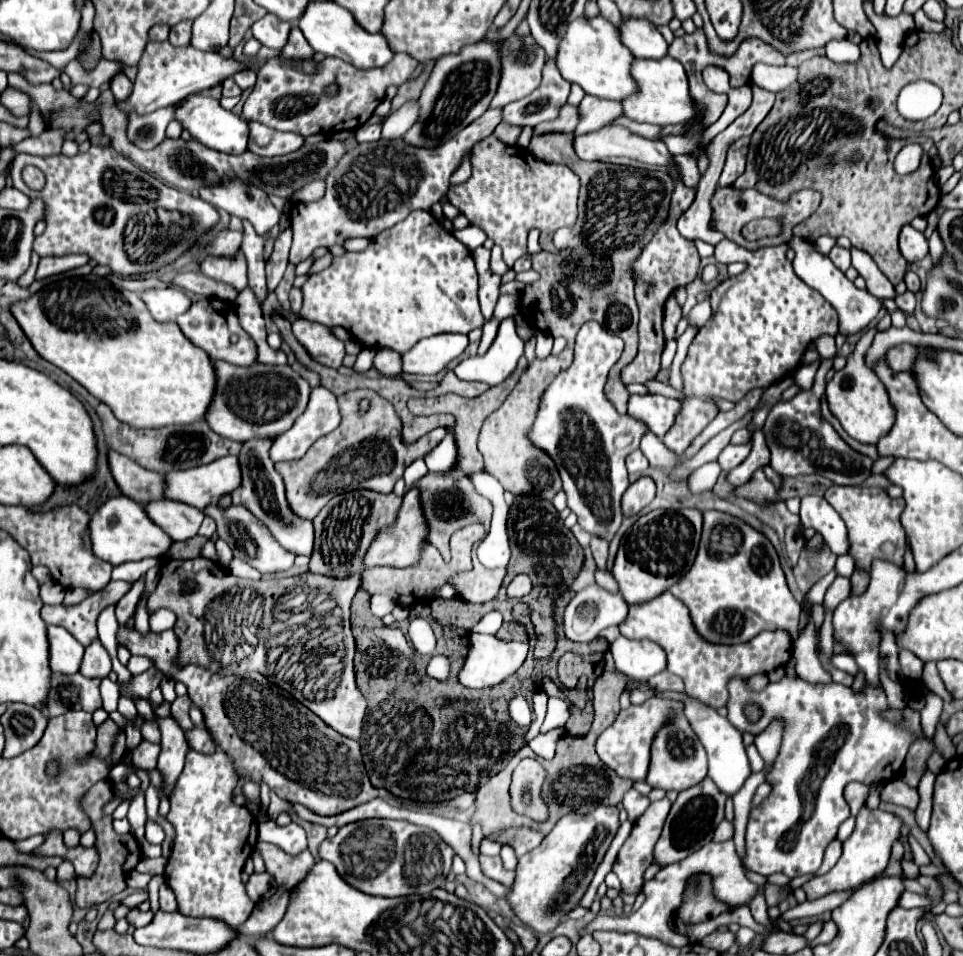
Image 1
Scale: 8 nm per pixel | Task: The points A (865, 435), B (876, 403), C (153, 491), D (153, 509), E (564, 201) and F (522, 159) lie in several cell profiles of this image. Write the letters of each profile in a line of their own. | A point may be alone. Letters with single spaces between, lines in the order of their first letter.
A B
C
D
E F

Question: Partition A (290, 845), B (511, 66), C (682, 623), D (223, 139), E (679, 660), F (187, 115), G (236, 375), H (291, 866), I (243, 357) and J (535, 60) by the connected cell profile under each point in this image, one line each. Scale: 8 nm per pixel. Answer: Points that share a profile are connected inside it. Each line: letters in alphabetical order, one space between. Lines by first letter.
A
B J
C E
D F
G
H
I

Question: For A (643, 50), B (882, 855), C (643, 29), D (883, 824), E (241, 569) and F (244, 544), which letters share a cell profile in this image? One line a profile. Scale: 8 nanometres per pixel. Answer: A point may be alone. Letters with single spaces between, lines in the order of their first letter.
A C
B D
E
F

